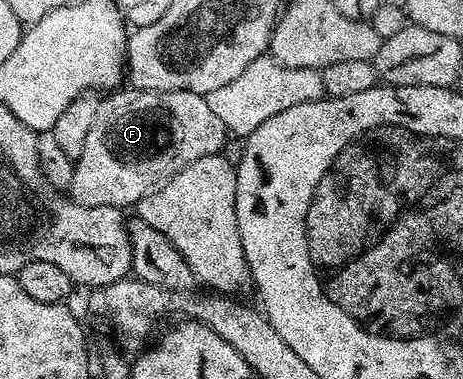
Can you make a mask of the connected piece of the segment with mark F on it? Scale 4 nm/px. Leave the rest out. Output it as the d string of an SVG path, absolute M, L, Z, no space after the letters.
M122 90L107 94L98 104L84 149L74 164L68 188L68 198L73 203L133 208L155 187L192 165L192 161L219 154L228 140L224 121L212 113L205 95L191 91Z

